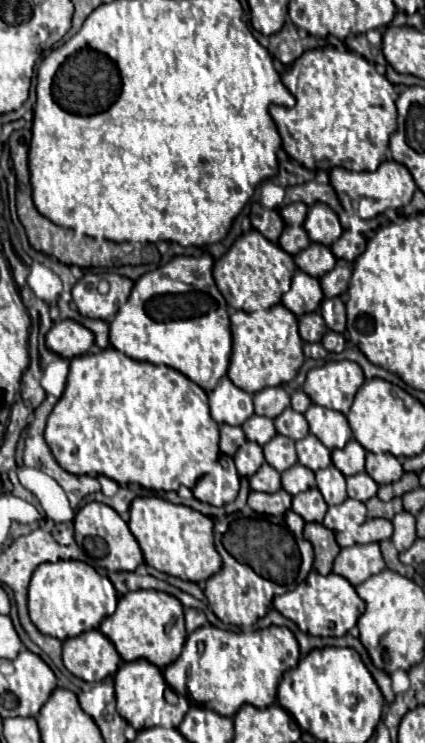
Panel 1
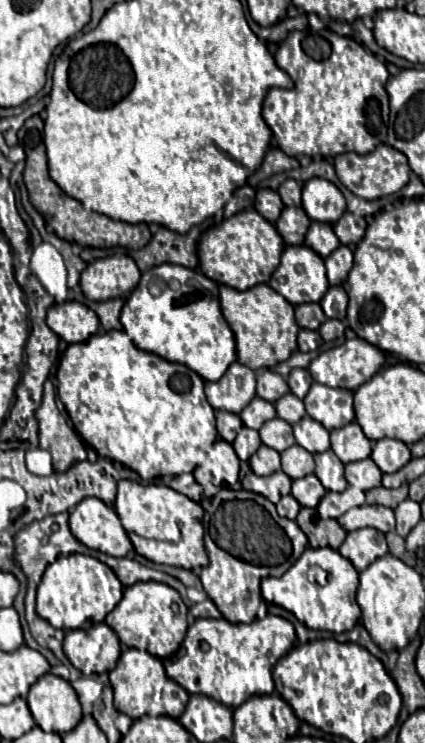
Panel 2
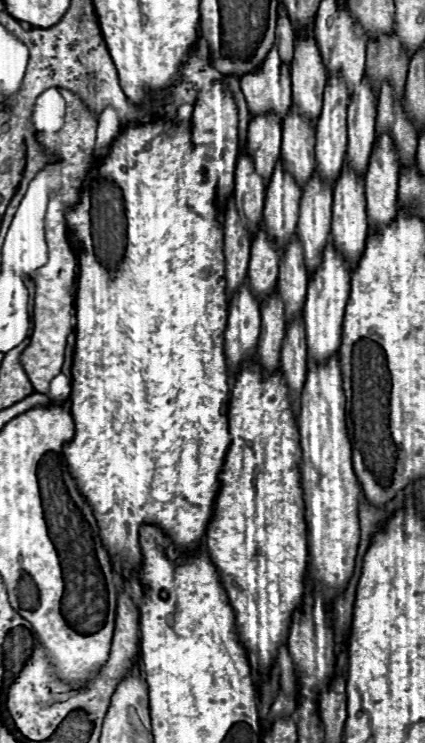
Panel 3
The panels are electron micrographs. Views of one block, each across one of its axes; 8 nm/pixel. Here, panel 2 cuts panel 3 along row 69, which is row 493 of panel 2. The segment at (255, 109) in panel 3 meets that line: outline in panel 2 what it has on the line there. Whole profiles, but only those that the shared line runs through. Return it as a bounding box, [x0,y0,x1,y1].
[242,470,292,504]

